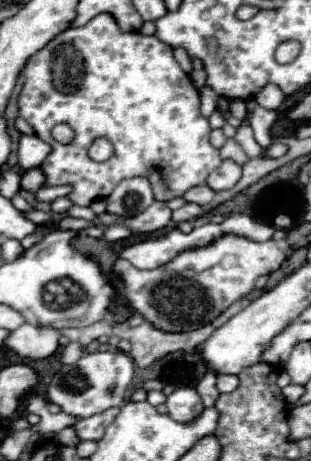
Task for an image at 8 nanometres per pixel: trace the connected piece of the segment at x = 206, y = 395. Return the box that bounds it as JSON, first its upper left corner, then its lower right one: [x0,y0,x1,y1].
[195,372,219,406]

